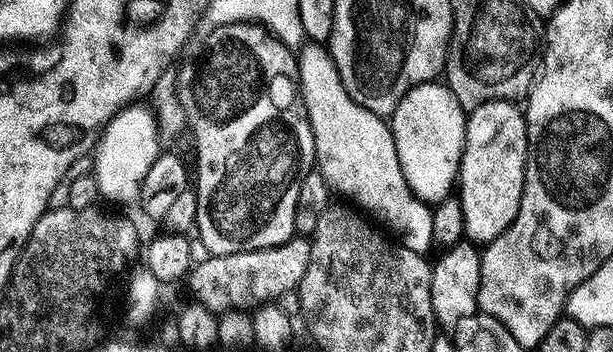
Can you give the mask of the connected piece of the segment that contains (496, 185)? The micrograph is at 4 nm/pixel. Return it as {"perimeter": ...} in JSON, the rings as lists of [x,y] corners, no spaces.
{"perimeter":[[[493,99],[469,112],[466,116],[466,140],[462,146],[462,166],[456,180],[457,186],[462,186],[460,198],[464,209],[465,238],[469,242],[485,245],[508,229],[520,209],[526,178],[526,116],[523,108],[508,99]]]}

